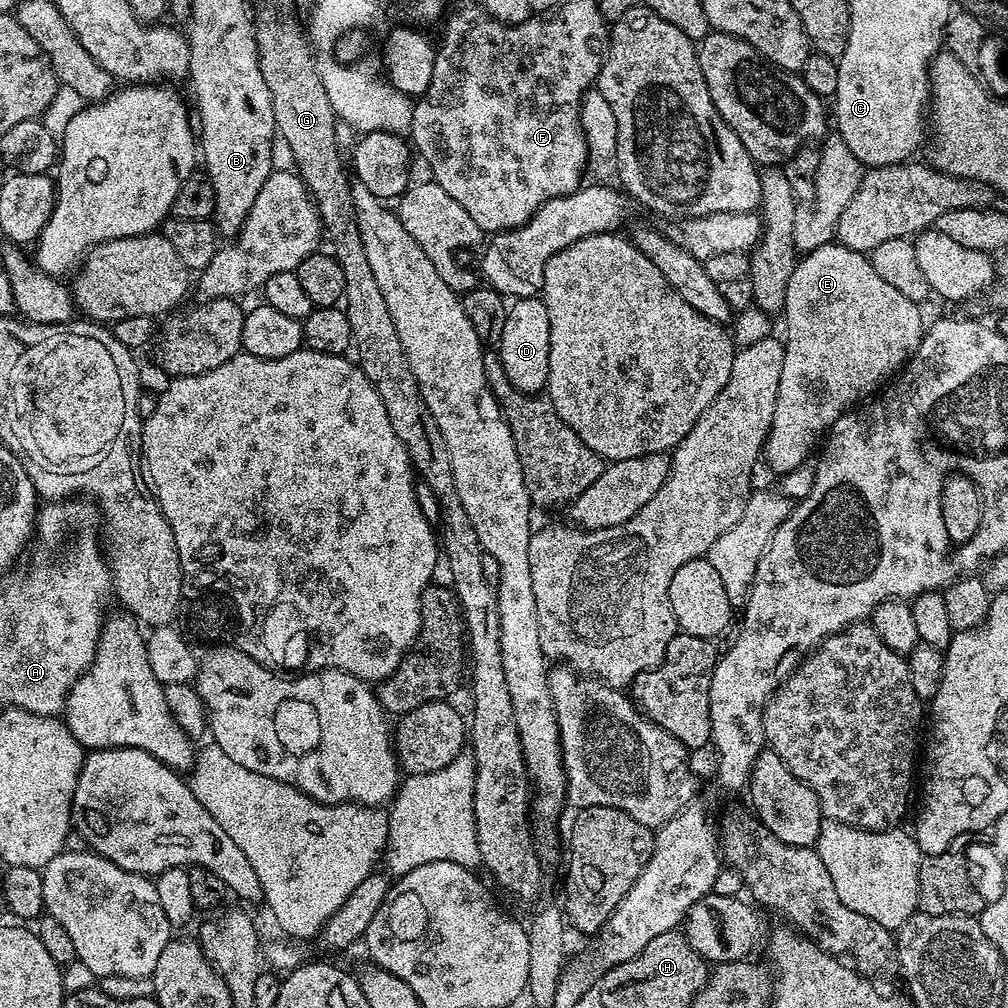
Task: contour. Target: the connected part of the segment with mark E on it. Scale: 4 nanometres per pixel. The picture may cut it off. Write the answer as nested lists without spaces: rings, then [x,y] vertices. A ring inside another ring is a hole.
[[[829,242],[818,246],[813,252],[803,253],[797,259],[794,266],[794,274],[790,274],[790,282],[786,282],[786,302],[782,319],[784,319],[784,336],[782,343],[784,346],[784,357],[782,358],[782,378],[778,382],[778,398],[774,402],[774,422],[770,426],[768,436],[764,440],[763,459],[768,459],[770,467],[776,474],[783,474],[794,470],[799,464],[805,463],[809,459],[808,455],[812,452],[812,447],[816,444],[816,439],[823,437],[832,427],[832,423],[840,417],[843,412],[849,411],[853,406],[859,405],[865,398],[879,393],[903,369],[904,365],[911,360],[918,350],[920,340],[926,331],[926,320],[920,317],[921,305],[906,298],[890,282],[886,282],[878,275],[878,270],[874,270],[871,259],[865,253],[850,250],[839,242]]]

